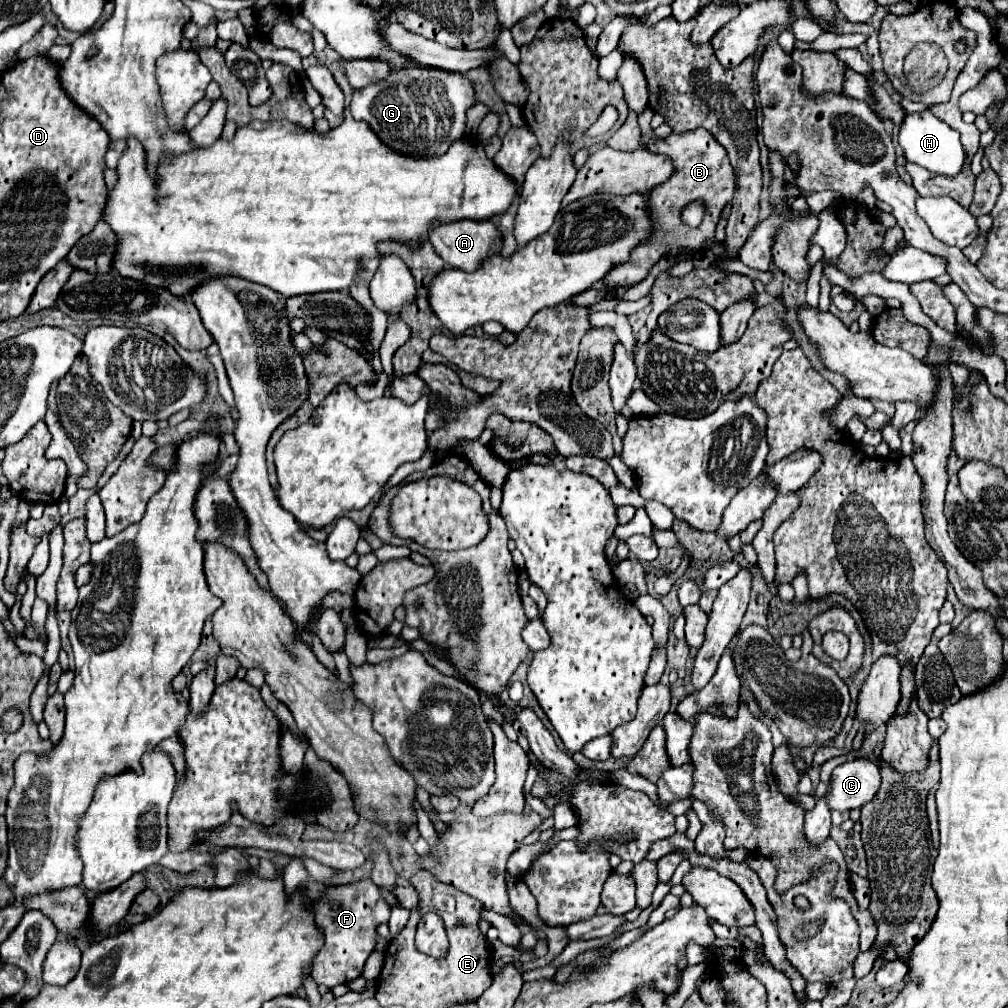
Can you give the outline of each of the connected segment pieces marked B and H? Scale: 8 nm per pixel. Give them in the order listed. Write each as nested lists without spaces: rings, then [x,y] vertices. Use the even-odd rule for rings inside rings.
[[[647,108],[639,114],[639,128],[641,128],[641,140],[643,140],[641,148],[645,148],[653,154],[669,156],[673,162],[673,174],[667,182],[655,186],[647,196],[647,212],[649,212],[649,218],[653,222],[653,236],[647,238],[645,242],[641,242],[637,248],[633,248],[627,262],[613,266],[603,276],[601,282],[607,288],[629,288],[629,286],[645,280],[649,270],[659,262],[659,258],[663,258],[671,250],[679,250],[679,248],[689,248],[693,252],[711,250],[717,258],[727,254],[725,244],[715,240],[715,226],[721,218],[721,210],[733,198],[733,192],[735,192],[735,174],[733,174],[733,168],[727,160],[725,148],[703,128],[695,130],[695,132],[687,132],[687,134],[673,134],[671,132],[667,138],[659,140],[653,134],[651,110],[647,110]],[[689,202],[703,202],[705,204],[703,222],[691,230],[681,220],[681,210]]]
[[[929,110],[917,112],[917,114],[905,114],[903,124],[899,128],[897,142],[903,148],[903,154],[905,154],[907,162],[919,164],[919,166],[923,166],[923,168],[927,168],[935,174],[955,176],[955,174],[959,174],[959,168],[963,168],[965,152],[963,152],[963,146],[959,142],[959,132],[955,132],[953,128],[943,124]]]

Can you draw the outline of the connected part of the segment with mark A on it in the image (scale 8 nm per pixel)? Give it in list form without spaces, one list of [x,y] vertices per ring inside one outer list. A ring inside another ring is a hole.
[[[457,220],[451,224],[439,224],[433,226],[429,232],[429,242],[433,244],[435,252],[439,252],[439,256],[443,258],[443,262],[451,268],[459,268],[465,272],[473,272],[487,256],[501,250],[503,240],[499,240],[499,230],[497,224],[487,220],[487,222],[475,222],[475,220]]]

